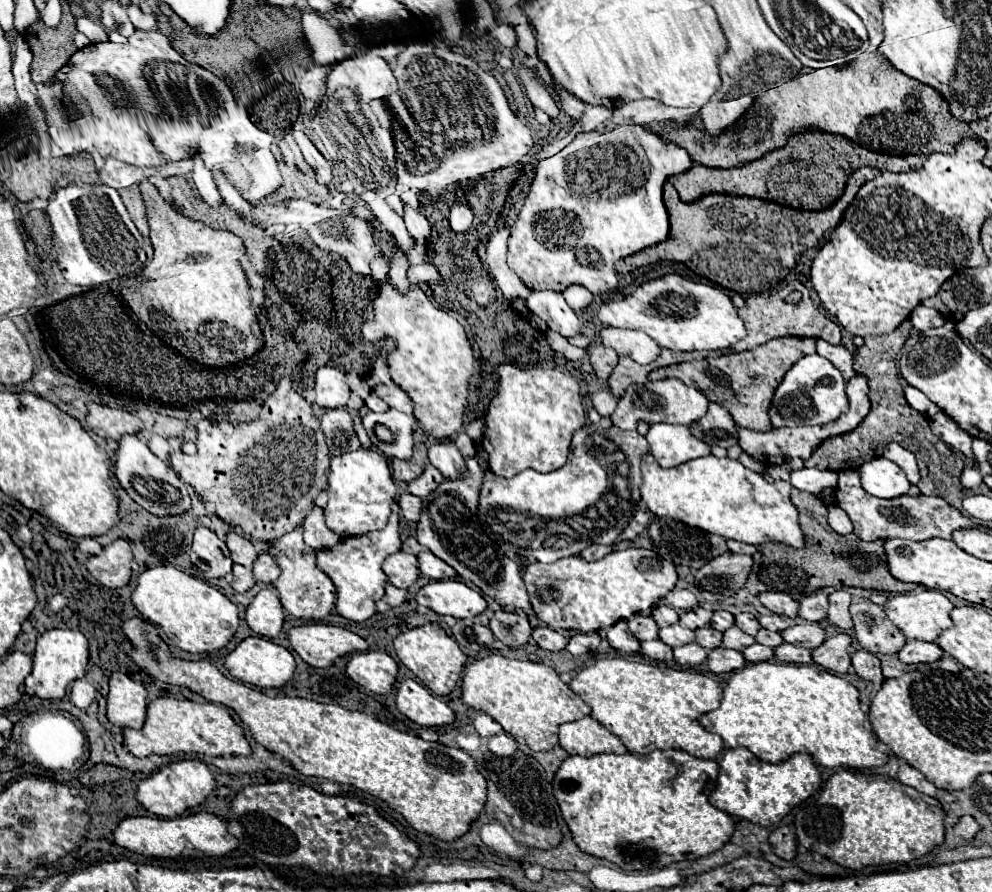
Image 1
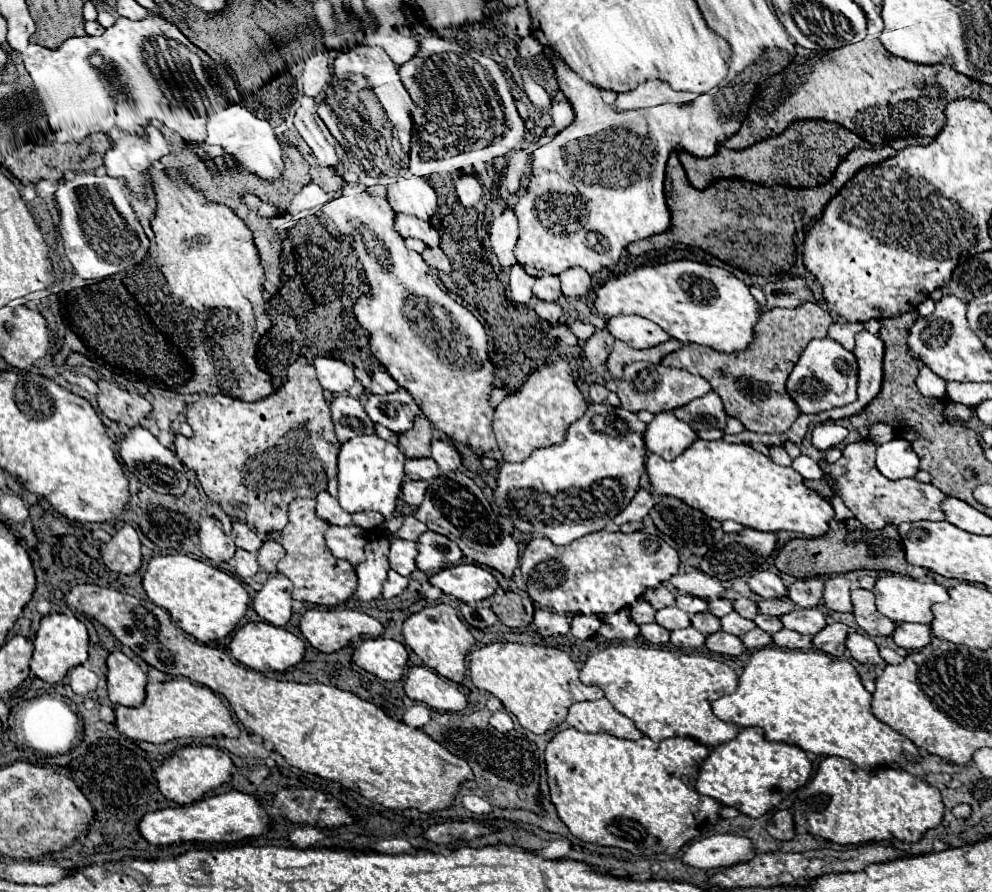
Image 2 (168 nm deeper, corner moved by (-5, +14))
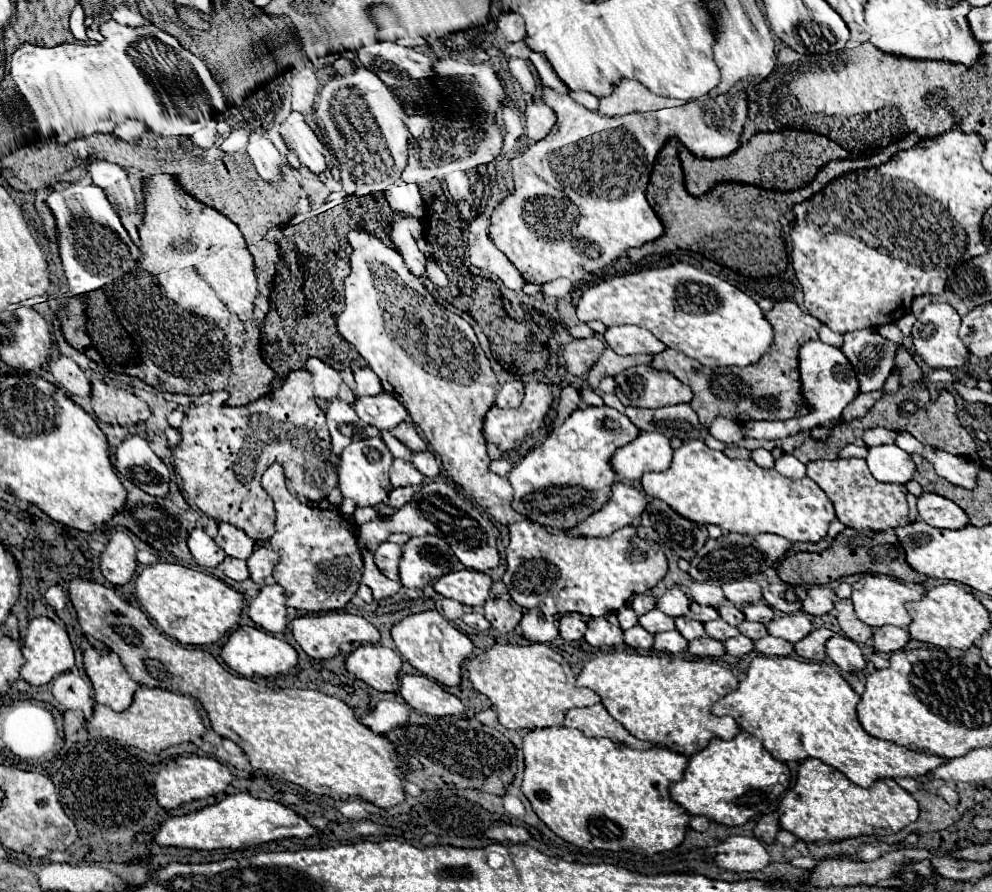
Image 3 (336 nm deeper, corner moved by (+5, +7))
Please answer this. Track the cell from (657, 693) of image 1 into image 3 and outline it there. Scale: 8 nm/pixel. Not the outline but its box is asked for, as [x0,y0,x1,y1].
[576,651,740,755]

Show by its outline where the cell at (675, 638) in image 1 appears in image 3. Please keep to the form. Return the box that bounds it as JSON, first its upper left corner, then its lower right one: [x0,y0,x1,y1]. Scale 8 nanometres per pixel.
[638,609,676,635]

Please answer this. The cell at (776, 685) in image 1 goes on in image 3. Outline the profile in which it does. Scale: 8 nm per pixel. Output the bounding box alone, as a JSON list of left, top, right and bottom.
[712,655,946,787]

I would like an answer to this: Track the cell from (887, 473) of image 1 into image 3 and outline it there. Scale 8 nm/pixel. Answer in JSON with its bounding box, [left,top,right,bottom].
[868,445,916,483]

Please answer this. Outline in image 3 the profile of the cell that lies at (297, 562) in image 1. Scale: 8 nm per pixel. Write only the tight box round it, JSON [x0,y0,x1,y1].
[262,465,362,613]

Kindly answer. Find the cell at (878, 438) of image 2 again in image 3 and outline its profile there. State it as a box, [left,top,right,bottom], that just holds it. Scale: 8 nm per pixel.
[862,429,896,447]

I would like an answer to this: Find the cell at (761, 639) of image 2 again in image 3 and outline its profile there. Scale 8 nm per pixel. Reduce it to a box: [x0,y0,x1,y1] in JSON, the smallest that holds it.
[724,635,754,657]

